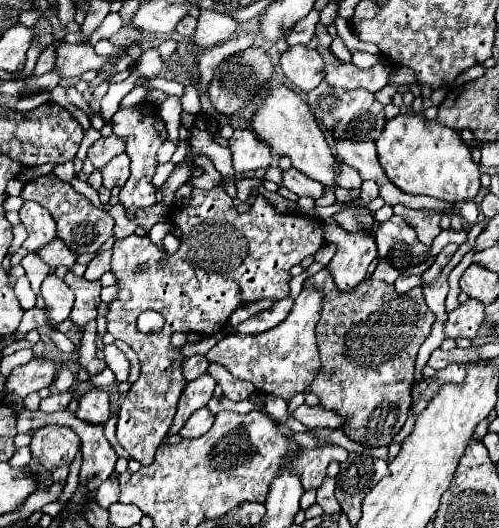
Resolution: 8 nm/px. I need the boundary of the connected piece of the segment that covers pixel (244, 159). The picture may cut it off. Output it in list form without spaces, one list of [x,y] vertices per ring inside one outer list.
[[[234,130],[230,142],[232,152],[232,164],[238,174],[252,172],[258,168],[268,168],[272,162],[270,148],[266,142],[262,142],[252,130]]]

